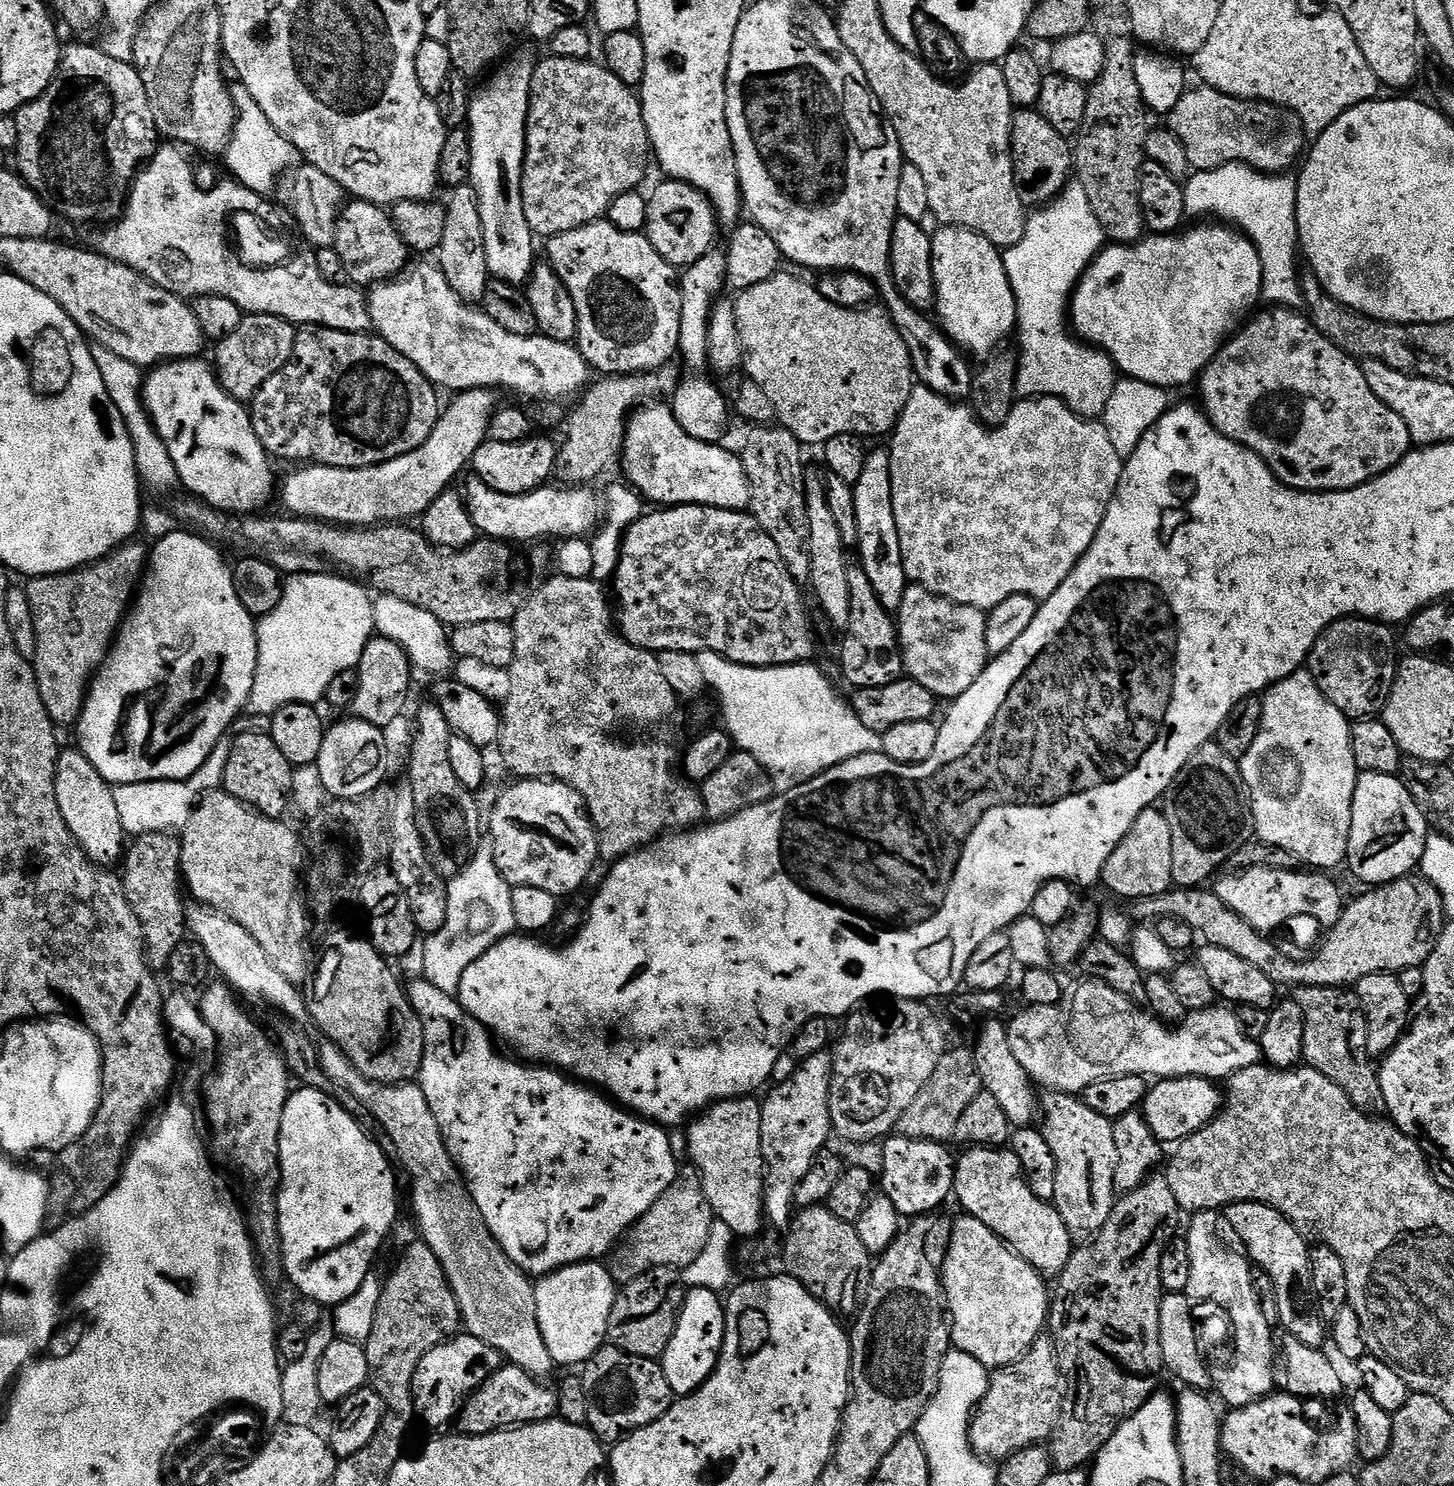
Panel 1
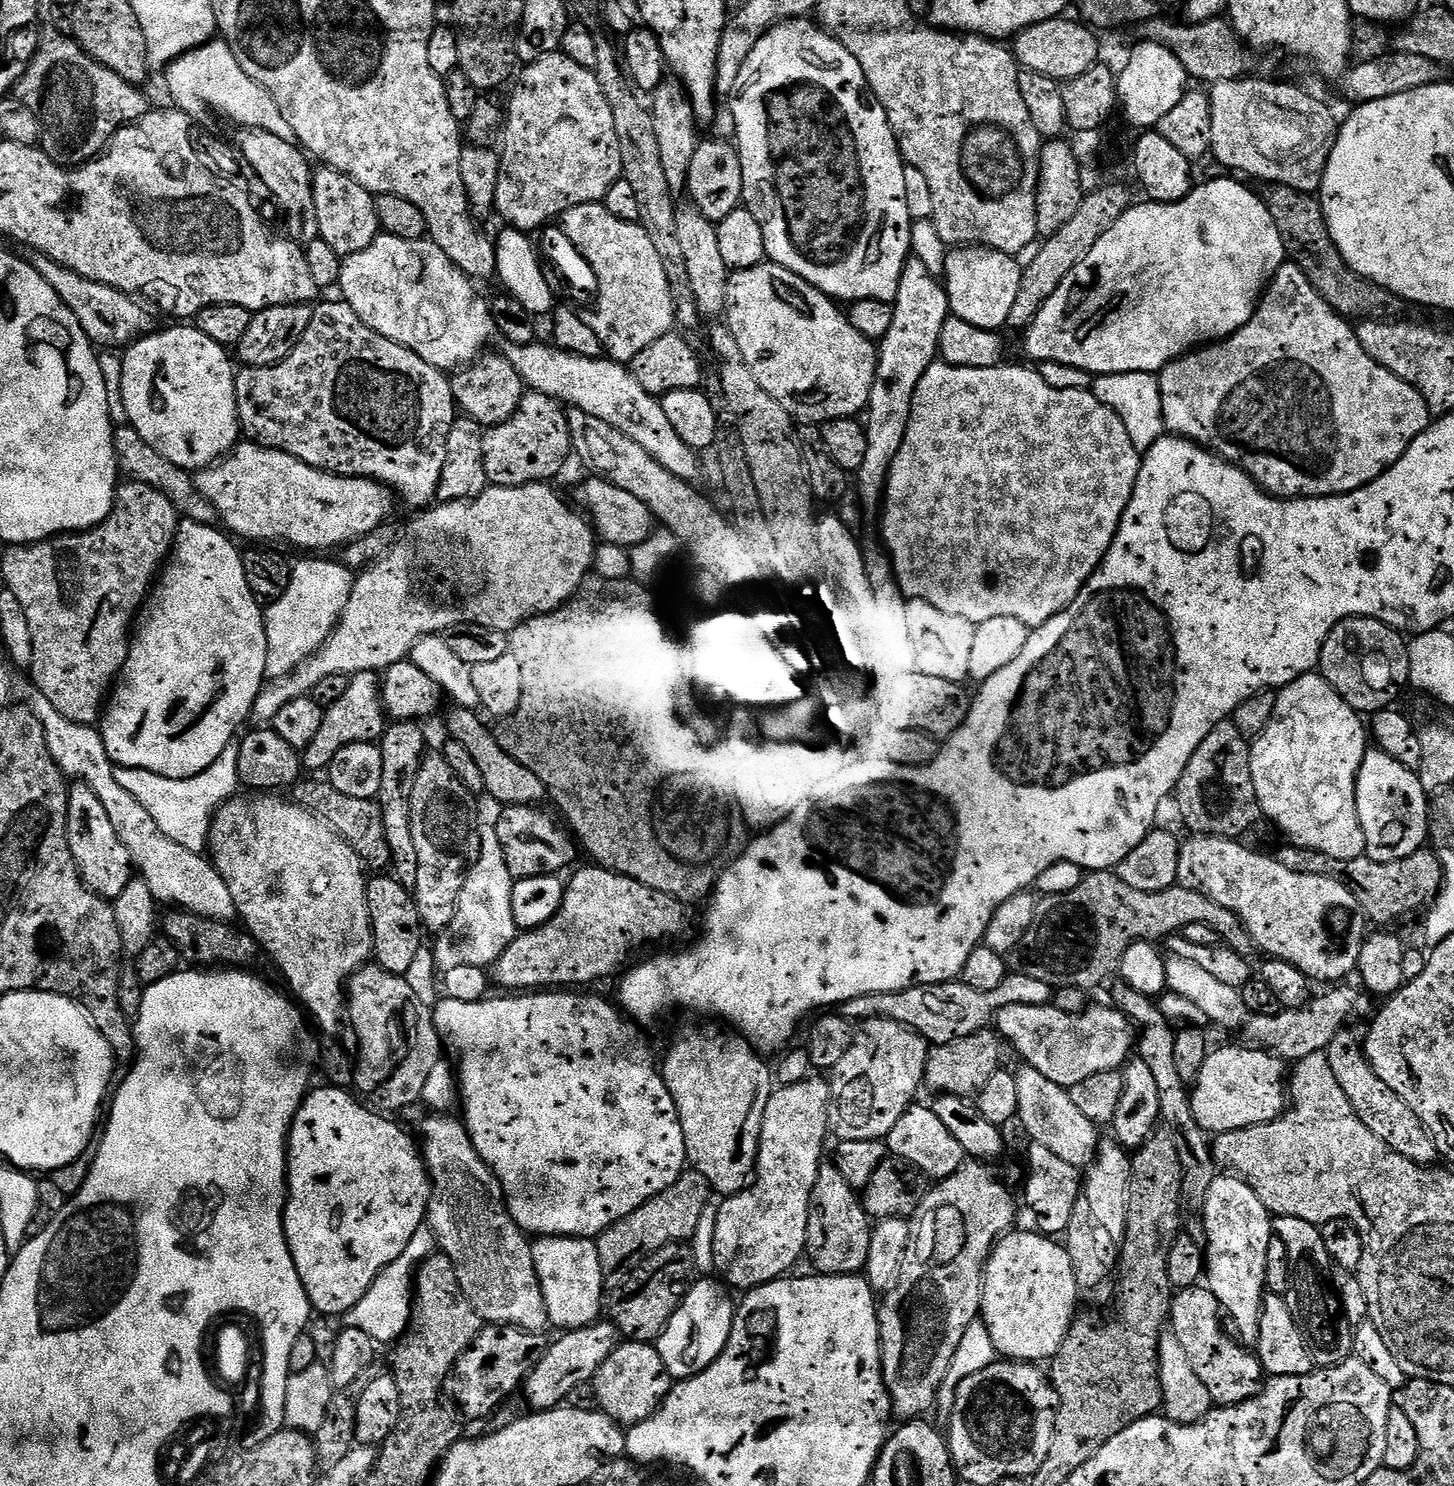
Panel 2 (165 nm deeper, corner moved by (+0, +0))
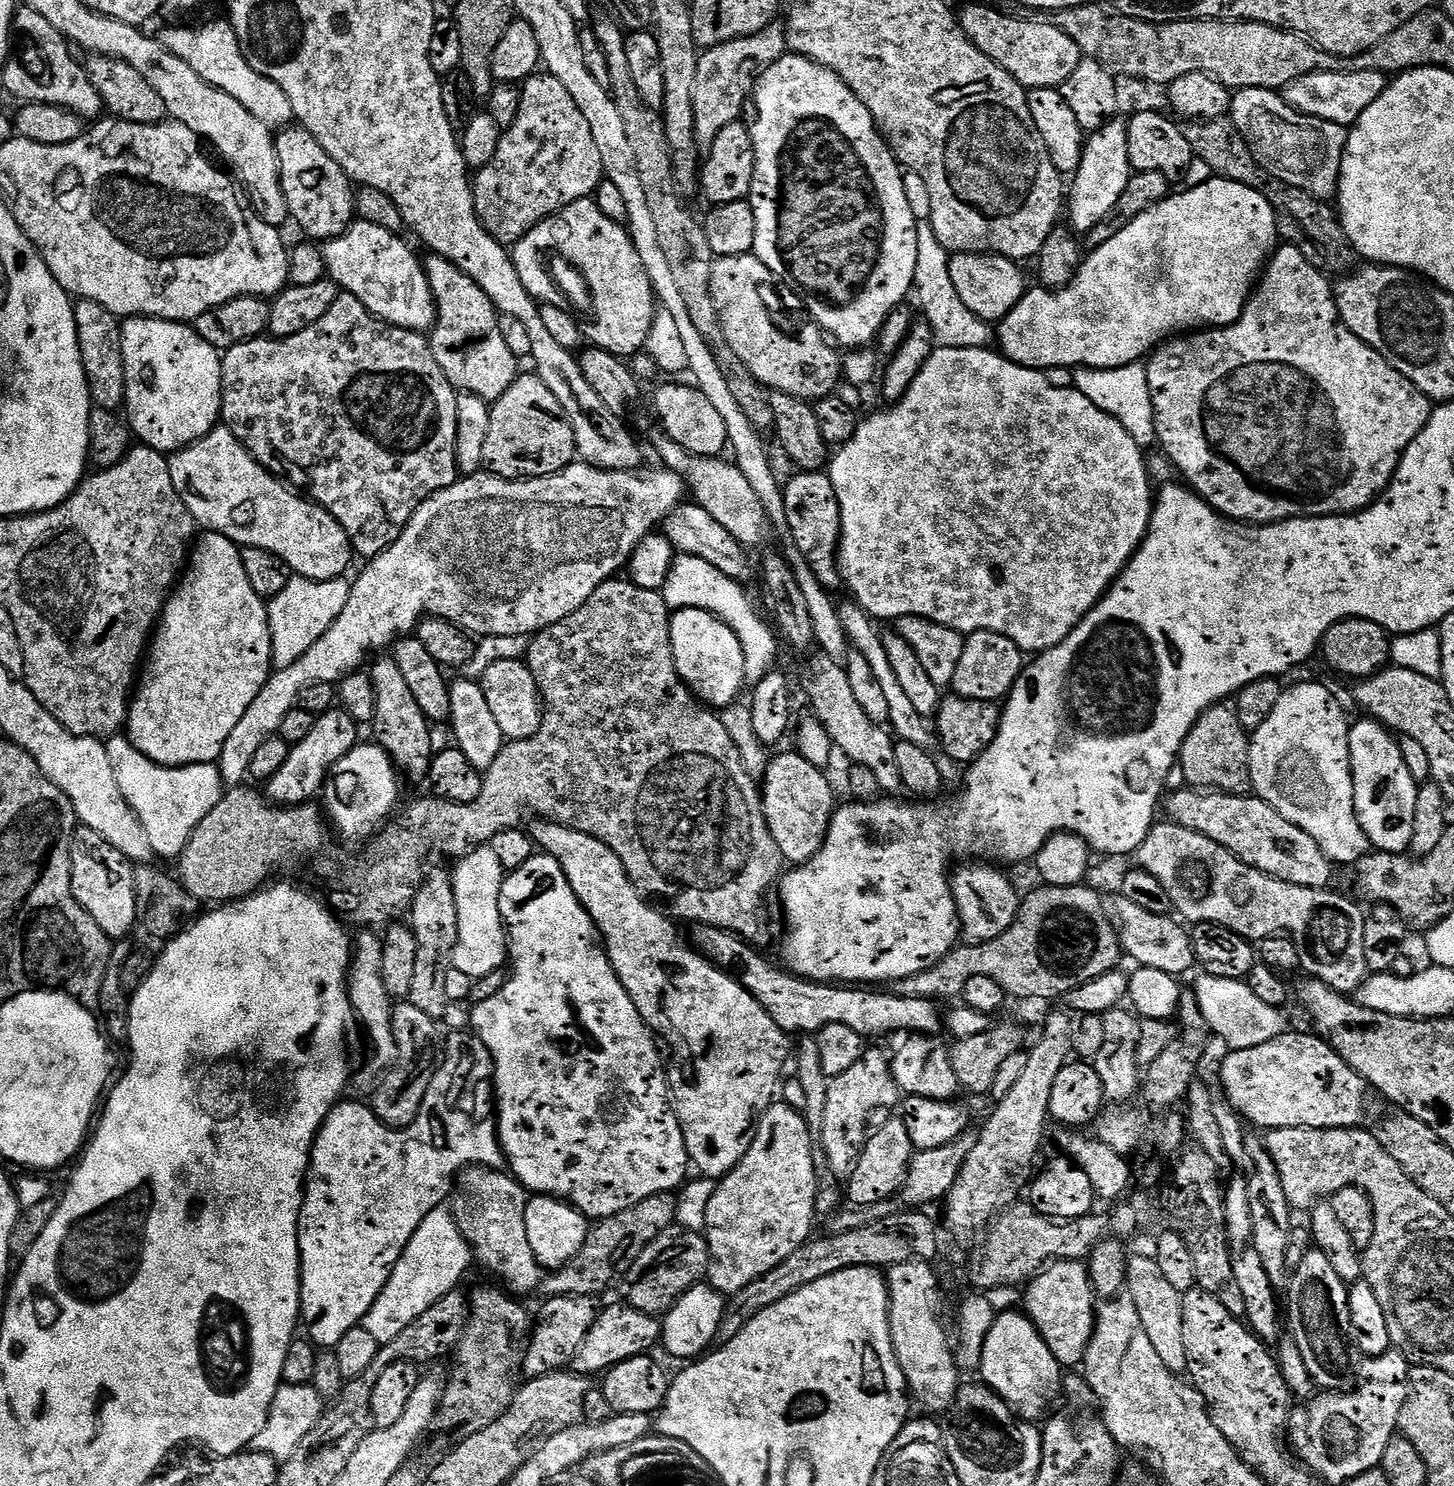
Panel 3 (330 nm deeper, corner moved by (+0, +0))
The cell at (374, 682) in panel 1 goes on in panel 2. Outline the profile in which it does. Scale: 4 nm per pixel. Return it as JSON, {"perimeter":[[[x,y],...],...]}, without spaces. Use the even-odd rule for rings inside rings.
{"perimeter":[[[359,672],[351,677],[346,686],[346,694],[338,702],[334,702],[324,709],[322,730],[310,742],[308,748],[303,749],[302,764],[309,773],[320,774],[327,769],[334,754],[344,752],[353,746],[371,745],[379,741],[386,731],[386,713],[382,703],[382,684],[377,673]],[[352,744],[352,745],[351,745]],[[349,747],[349,748],[348,748]]]}

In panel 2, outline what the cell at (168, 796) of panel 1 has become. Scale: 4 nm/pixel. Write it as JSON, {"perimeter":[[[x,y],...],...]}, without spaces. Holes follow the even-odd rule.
{"perimeter":[[[120,787],[120,796],[116,796],[116,800],[101,800],[101,802],[108,812],[115,832],[117,832],[122,843],[126,845],[128,852],[133,856],[135,869],[139,873],[142,872],[146,882],[145,887],[152,894],[154,900],[162,904],[163,902],[172,902],[171,905],[214,920],[230,922],[237,917],[238,913],[233,895],[230,894],[229,887],[226,886],[220,872],[217,872],[215,865],[201,853],[179,846],[173,839],[162,834],[158,824],[154,822],[154,818],[150,817],[149,811],[129,791]]]}

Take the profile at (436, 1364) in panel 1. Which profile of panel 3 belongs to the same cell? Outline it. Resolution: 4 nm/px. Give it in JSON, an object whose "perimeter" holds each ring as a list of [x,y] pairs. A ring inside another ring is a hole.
{"perimeter":[[[553,1296],[543,1302],[527,1341],[528,1353],[525,1351],[522,1356],[522,1372],[528,1378],[567,1369],[574,1354],[578,1354],[578,1346],[586,1342],[586,1334],[590,1334],[598,1315],[597,1301],[591,1296]]]}

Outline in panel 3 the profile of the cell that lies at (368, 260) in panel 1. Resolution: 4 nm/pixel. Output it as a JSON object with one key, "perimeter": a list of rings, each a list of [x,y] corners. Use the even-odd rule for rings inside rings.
{"perimeter":[[[289,126],[275,133],[276,153],[280,163],[280,185],[286,198],[288,215],[312,242],[327,242],[343,236],[351,228],[356,216],[356,192],[353,181],[322,150],[322,146],[299,126]]]}

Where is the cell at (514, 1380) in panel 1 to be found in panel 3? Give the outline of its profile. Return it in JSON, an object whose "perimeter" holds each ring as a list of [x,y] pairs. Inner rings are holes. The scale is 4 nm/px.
{"perimeter":[[[623,1302],[612,1304],[597,1315],[590,1334],[586,1334],[586,1342],[578,1346],[578,1354],[574,1354],[570,1368],[579,1376],[595,1377],[595,1372],[607,1373],[616,1364],[626,1362],[635,1356],[651,1353],[652,1347],[661,1343],[661,1321],[650,1314],[642,1314],[642,1310],[634,1310]]]}

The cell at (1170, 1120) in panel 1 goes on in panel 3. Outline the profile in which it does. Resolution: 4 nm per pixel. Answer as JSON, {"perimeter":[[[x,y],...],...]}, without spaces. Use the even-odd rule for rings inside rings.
{"perimeter":[[[1281,1034],[1272,1041],[1250,1049],[1229,1051],[1220,1068],[1223,1099],[1249,1125],[1257,1124],[1263,1130],[1273,1128],[1359,1128],[1365,1122],[1372,1104],[1368,1101],[1370,1085],[1340,1057],[1331,1043],[1319,1035],[1288,1036]]]}

